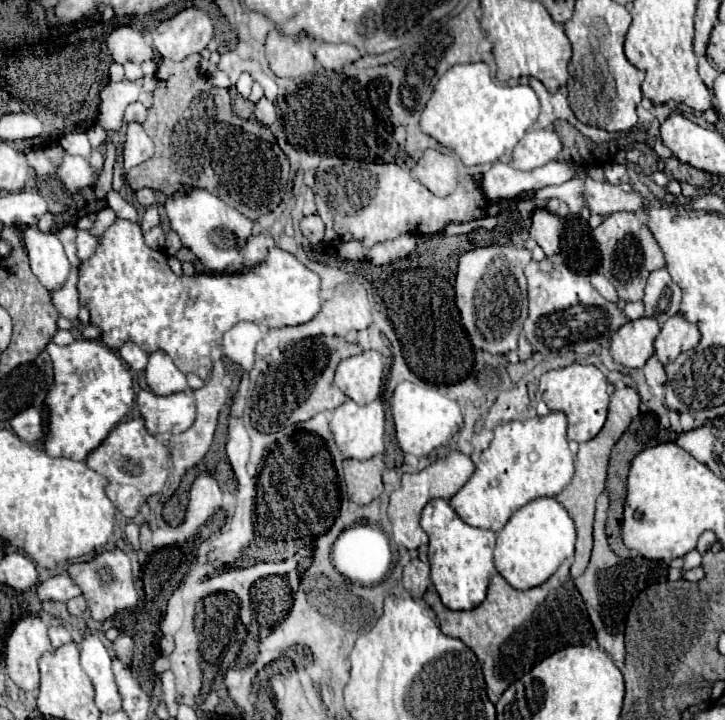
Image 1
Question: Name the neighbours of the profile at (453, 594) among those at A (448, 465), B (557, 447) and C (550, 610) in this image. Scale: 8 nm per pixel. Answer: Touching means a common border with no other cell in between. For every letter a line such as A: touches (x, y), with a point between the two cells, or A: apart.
A: touches (421, 512)
B: touches (468, 523)
C: touches (462, 610)

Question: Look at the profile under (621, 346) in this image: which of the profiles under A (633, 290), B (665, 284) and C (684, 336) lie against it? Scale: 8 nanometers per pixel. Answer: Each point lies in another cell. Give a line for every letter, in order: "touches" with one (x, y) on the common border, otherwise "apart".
A: apart
B: touches (653, 319)
C: touches (655, 338)

